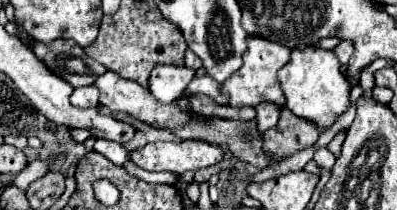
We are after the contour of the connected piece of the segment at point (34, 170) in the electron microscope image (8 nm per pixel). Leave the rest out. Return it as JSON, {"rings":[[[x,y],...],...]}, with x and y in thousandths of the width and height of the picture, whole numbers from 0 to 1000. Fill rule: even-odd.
{"rings":[[[91,757],[91,767],[81,767],[81,776],[71,776],[71,795],[65,795],[65,814],[55,814],[55,833],[45,833],[45,900],[55,900],[55,910],[65,910],[71,900],[71,881],[76,871],[86,871],[91,852],[101,852],[111,824],[121,814],[121,795],[111,786],[111,767],[101,767],[101,757]]]}

